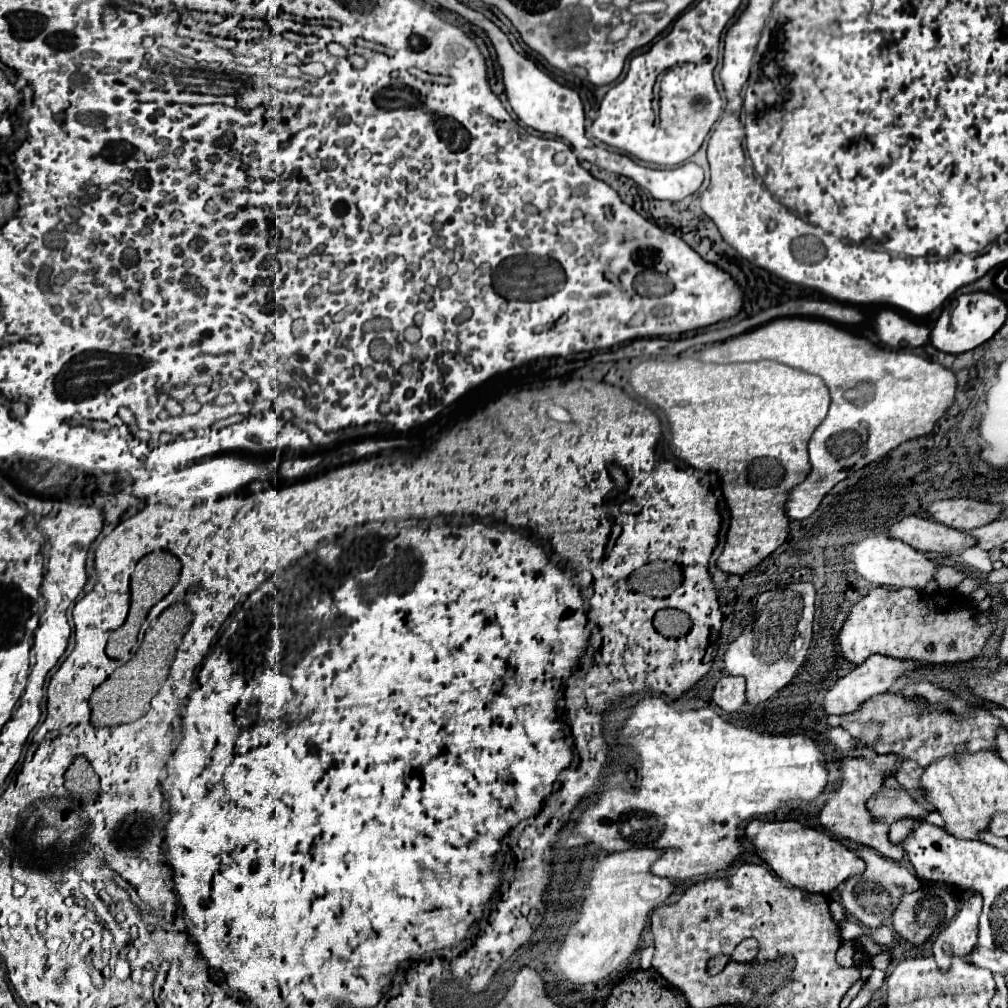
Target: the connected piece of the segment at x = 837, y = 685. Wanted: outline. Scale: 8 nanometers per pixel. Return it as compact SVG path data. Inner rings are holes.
M874 654L870 656L864 664L856 666L852 672L848 672L846 676L838 678L834 682L834 686L830 686L824 694L824 702L822 702L822 710L826 714L846 714L846 712L854 712L864 700L886 692L894 680L906 676L908 672L912 672L918 664L916 662L908 662L908 660L898 660L898 658L888 658L888 656L880 656Z

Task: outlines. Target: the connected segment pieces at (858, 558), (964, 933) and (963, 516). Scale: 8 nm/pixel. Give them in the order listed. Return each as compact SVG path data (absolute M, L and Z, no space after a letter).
M874 532L866 536L860 542L850 544L850 564L854 566L854 572L870 578L872 584L878 586L890 586L890 588L922 588L928 580L934 578L936 564L926 558L926 554L910 548L902 540L892 540L884 532Z
M970 896L962 908L956 912L954 920L946 926L944 932L934 936L934 956L940 968L950 968L950 958L964 958L972 952L978 934L978 916L982 910L982 896Z
M946 498L946 500L932 500L926 506L926 512L930 518L934 518L940 524L968 532L972 528L998 520L1002 506L970 498Z

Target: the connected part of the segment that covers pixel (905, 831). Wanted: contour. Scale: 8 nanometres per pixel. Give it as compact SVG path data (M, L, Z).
M910 818L898 820L894 826L890 826L890 842L894 846L900 846L902 848L906 836L910 836L910 832L914 830L914 824L916 824L916 820L910 820Z

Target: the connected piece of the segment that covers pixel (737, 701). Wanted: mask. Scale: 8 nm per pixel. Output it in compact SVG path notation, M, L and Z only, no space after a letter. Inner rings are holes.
M722 676L714 688L714 702L726 710L726 712L736 712L744 702L744 678L740 676Z

